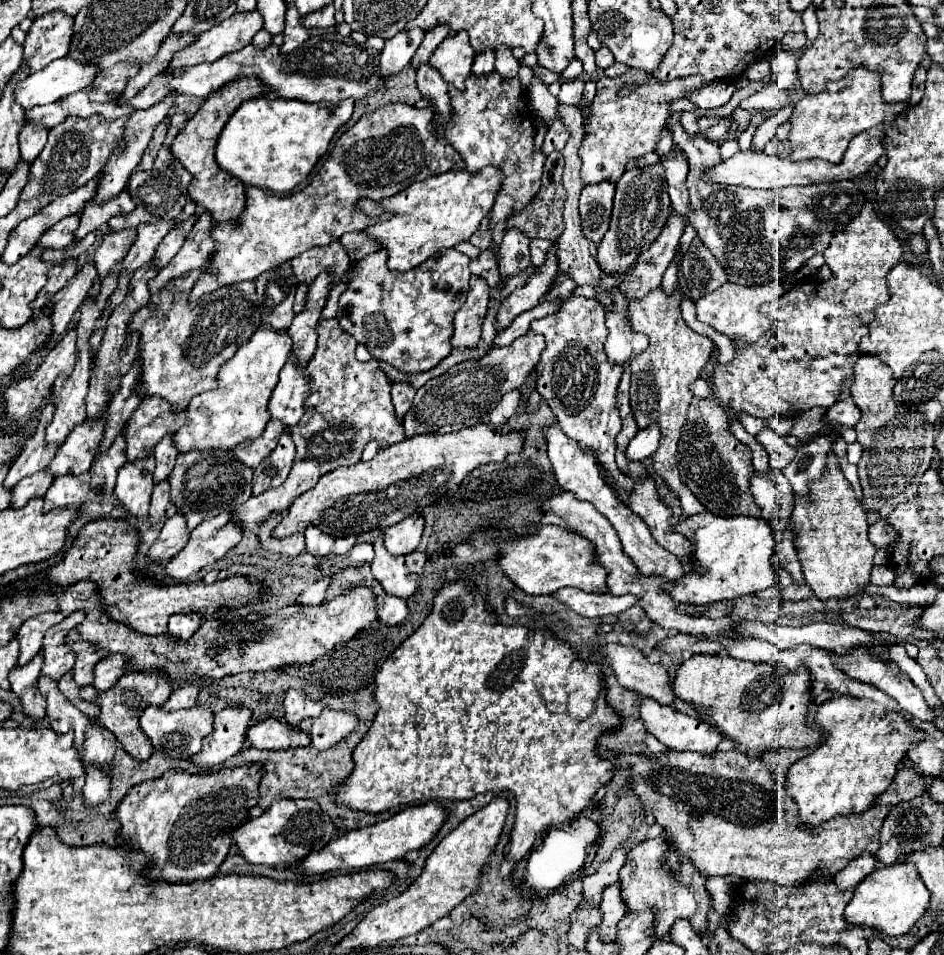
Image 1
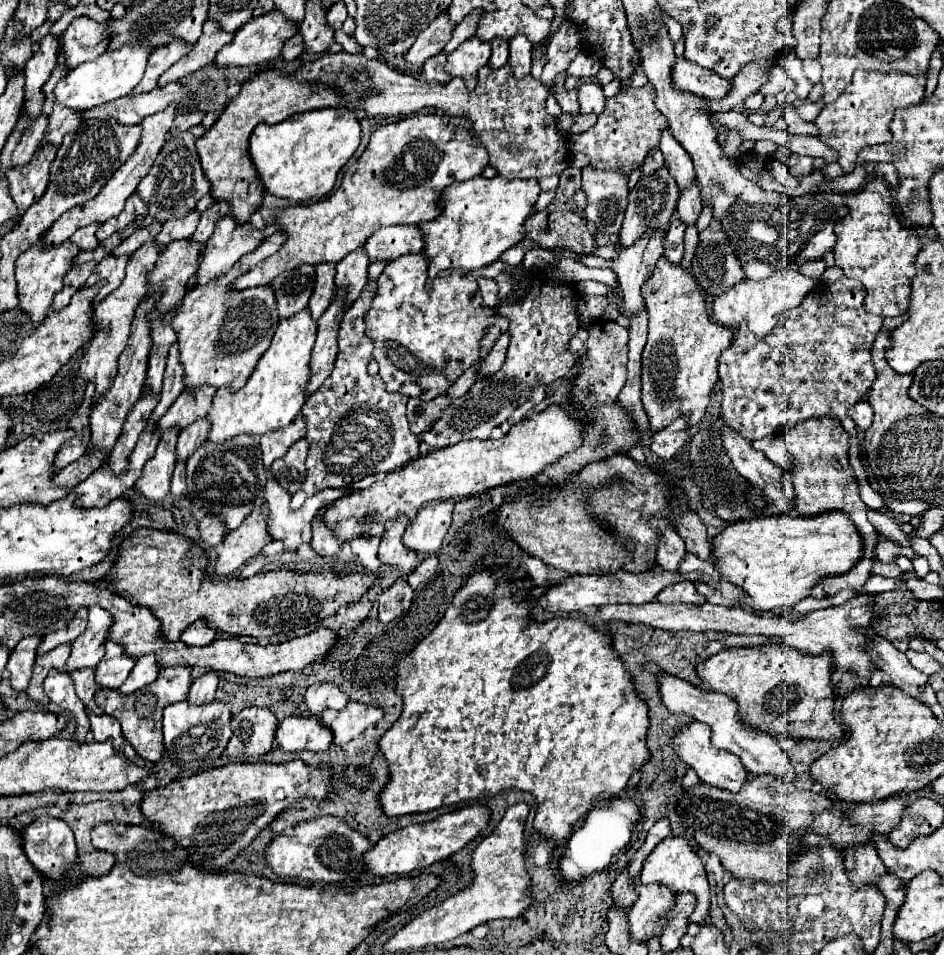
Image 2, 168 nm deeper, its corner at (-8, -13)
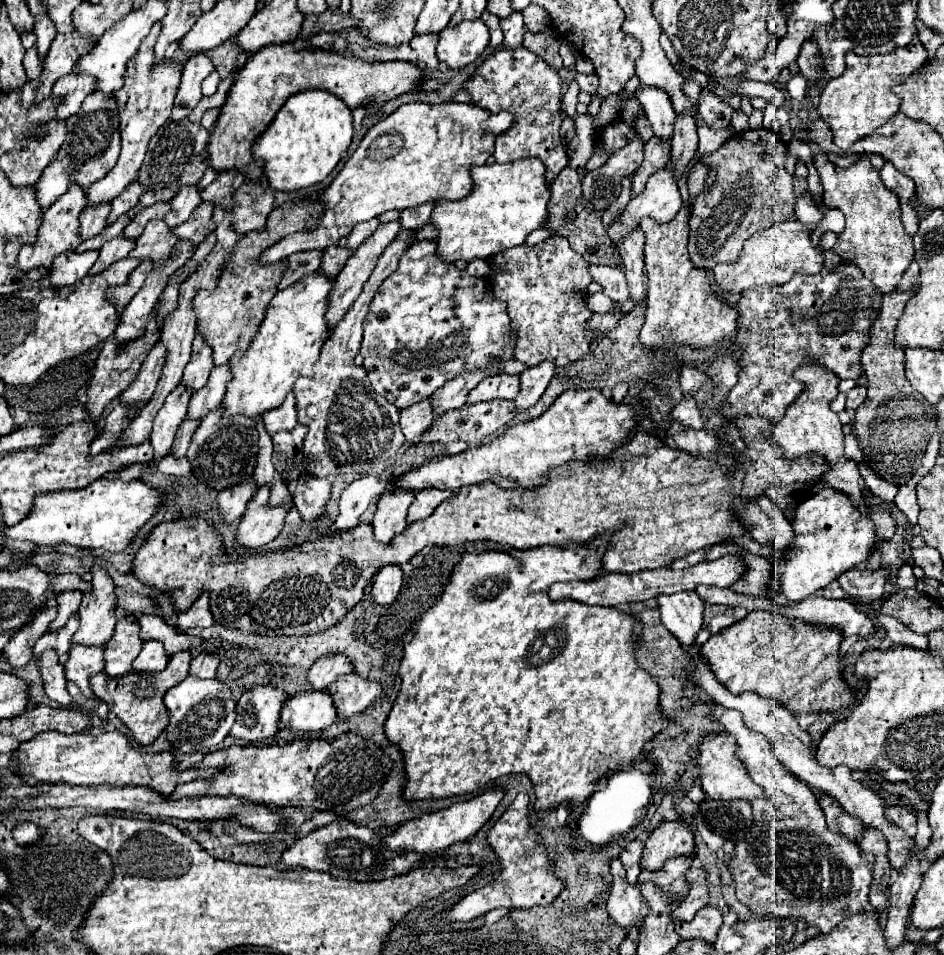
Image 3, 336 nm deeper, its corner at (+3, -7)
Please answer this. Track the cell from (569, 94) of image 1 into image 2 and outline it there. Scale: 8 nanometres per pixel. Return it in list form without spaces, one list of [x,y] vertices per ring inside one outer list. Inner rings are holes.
[[[593,82],[581,84],[577,90],[577,96],[579,96],[581,114],[589,114],[589,112],[599,114],[603,110],[605,96],[603,96],[603,88],[599,84],[593,84]]]

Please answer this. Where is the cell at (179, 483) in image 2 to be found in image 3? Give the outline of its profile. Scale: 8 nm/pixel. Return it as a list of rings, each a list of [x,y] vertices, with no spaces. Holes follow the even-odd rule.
[[[188,418],[180,424],[180,428],[176,432],[176,438],[174,438],[174,446],[172,446],[172,454],[176,458],[184,458],[184,454],[190,446],[190,440],[192,440],[198,426],[200,426],[200,420],[188,420]]]

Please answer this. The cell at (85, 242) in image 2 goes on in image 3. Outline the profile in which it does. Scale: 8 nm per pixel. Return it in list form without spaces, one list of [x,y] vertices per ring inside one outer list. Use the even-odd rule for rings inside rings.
[[[100,202],[96,206],[84,208],[80,214],[80,236],[82,240],[94,238],[106,228],[106,218],[110,214],[110,202]]]

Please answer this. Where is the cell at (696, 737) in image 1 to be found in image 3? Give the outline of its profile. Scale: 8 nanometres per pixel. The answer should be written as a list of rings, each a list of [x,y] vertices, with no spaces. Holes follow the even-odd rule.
[[[714,734],[704,740],[700,740],[700,754],[698,754],[698,766],[700,766],[700,780],[702,780],[702,790],[706,792],[708,798],[714,800],[746,800],[752,802],[756,798],[762,798],[764,792],[754,780],[750,778],[746,766],[740,762],[736,756],[736,740],[730,734]]]

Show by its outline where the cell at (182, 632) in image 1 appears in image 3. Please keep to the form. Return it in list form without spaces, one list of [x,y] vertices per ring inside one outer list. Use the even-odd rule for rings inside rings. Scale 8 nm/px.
[[[204,592],[200,596],[200,600],[196,600],[190,608],[180,612],[176,626],[180,630],[188,630],[188,628],[198,628],[198,626],[210,626],[212,622],[214,622],[214,618],[210,612],[210,594]]]

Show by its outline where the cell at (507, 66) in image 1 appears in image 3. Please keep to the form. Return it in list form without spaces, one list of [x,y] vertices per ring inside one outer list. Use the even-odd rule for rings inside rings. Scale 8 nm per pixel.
[[[512,12],[508,18],[500,20],[500,26],[504,30],[504,44],[508,48],[518,48],[522,44],[524,32],[526,32],[522,12]]]

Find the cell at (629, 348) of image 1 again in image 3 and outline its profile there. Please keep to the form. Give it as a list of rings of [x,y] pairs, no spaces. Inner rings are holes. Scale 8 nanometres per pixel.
[[[668,162],[660,172],[656,172],[648,180],[644,192],[640,192],[630,200],[620,222],[612,224],[608,228],[608,234],[612,242],[618,246],[618,242],[626,234],[630,234],[644,216],[652,216],[656,222],[668,222],[680,208],[682,208],[682,196],[674,180],[672,162]]]

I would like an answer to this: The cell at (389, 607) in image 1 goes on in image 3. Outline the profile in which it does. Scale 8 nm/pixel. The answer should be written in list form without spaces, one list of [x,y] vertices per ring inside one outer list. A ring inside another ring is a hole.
[[[396,564],[384,566],[380,568],[374,586],[372,586],[372,598],[376,604],[388,606],[390,602],[394,602],[394,598],[398,596],[402,586],[402,570]]]

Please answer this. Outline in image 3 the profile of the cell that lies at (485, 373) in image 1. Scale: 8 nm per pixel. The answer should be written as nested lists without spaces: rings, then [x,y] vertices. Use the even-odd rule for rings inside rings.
[[[552,236],[534,246],[510,248],[500,256],[490,256],[490,278],[498,300],[508,302],[508,314],[512,328],[518,334],[514,358],[536,366],[544,360],[554,360],[558,368],[564,368],[590,350],[590,342],[584,336],[584,326],[592,318],[592,310],[586,306],[588,286],[592,276],[588,262],[572,252],[564,236]]]

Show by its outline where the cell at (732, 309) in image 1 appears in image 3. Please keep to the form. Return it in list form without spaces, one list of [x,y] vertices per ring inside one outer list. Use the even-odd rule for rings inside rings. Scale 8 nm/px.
[[[790,220],[790,222],[782,222],[782,224],[774,224],[766,230],[758,230],[754,232],[742,252],[740,258],[736,262],[722,262],[714,266],[714,280],[718,286],[720,294],[742,294],[744,290],[752,288],[752,286],[776,286],[776,284],[786,284],[788,280],[792,280],[794,274],[816,274],[822,270],[824,266],[824,256],[822,252],[818,252],[812,244],[812,232],[818,226],[806,226],[798,220]]]

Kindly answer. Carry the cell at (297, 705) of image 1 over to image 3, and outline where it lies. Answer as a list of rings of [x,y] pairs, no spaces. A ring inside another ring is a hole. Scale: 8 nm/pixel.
[[[328,654],[318,658],[312,668],[308,670],[308,682],[314,690],[326,690],[330,682],[336,680],[336,676],[350,674],[354,670],[352,660],[344,654]]]

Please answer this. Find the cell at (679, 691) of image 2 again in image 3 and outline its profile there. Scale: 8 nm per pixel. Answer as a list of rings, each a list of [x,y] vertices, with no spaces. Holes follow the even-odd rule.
[[[714,706],[712,718],[736,738],[740,760],[768,796],[768,800],[752,802],[754,824],[764,824],[768,836],[746,836],[736,840],[734,846],[730,870],[738,900],[760,918],[770,914],[804,918],[808,922],[808,936],[826,934],[844,918],[862,912],[874,878],[874,856],[862,852],[856,840],[830,832],[812,790],[776,760],[772,744],[764,734],[750,732],[740,712]]]

